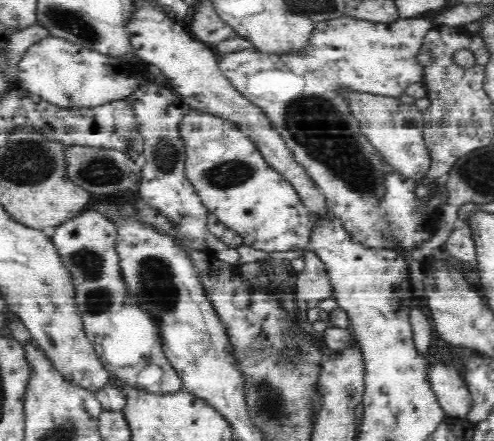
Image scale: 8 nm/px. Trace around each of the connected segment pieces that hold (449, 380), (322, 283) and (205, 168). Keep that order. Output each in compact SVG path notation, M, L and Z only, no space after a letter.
M432 363L429 370L429 381L434 393L448 417L464 419L474 407L472 393L456 367L444 363Z
M312 250L302 256L306 263L304 271L298 273L295 286L295 308L308 312L319 302L334 298L334 287L328 277L325 265Z
M188 107L178 120L184 172L202 204L256 250L297 250L308 247L313 224L310 211L291 182L269 166L239 126L206 110Z

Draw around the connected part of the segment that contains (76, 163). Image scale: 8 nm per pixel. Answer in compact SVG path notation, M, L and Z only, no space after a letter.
M69 145L68 167L70 179L73 179L84 190L98 196L104 194L119 197L120 192L128 192L128 190L137 193L142 180L143 168L138 166L128 154L116 150Z

